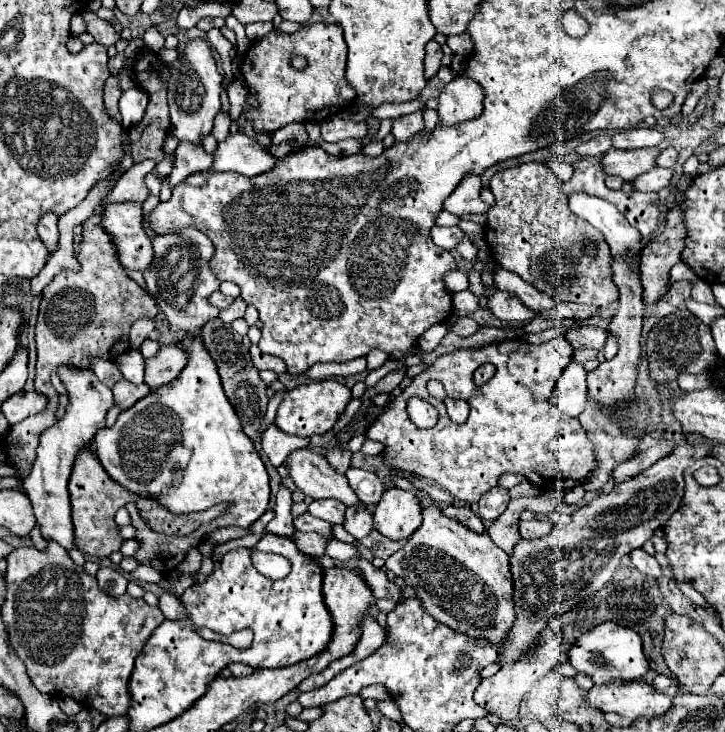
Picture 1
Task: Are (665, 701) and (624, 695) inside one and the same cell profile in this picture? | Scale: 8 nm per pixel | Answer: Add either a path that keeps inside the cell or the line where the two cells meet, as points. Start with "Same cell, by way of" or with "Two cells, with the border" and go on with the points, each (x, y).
Same cell, by way of (643, 700)

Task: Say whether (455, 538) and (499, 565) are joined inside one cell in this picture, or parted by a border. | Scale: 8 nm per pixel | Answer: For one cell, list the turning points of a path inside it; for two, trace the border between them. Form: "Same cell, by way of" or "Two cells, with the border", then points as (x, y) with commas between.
Same cell, by way of (484, 567)

